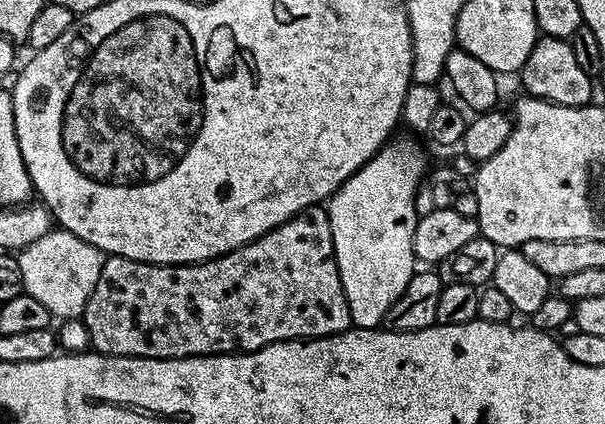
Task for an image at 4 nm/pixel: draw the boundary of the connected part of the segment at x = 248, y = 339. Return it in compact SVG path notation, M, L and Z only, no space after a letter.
M321 205L309 206L307 210L301 210L294 218L289 218L275 230L270 230L264 236L257 238L255 242L249 242L230 254L220 255L219 258L210 258L207 262L191 262L185 266L157 266L151 262L137 262L131 258L107 257L104 268L100 272L100 280L96 280L96 288L92 288L92 296L88 296L88 304L84 308L80 322L81 325L86 325L86 334L94 345L91 347L97 353L120 358L203 358L206 354L240 354L259 350L277 342L329 338L332 334L343 334L352 326L348 300L334 255L330 216Z

